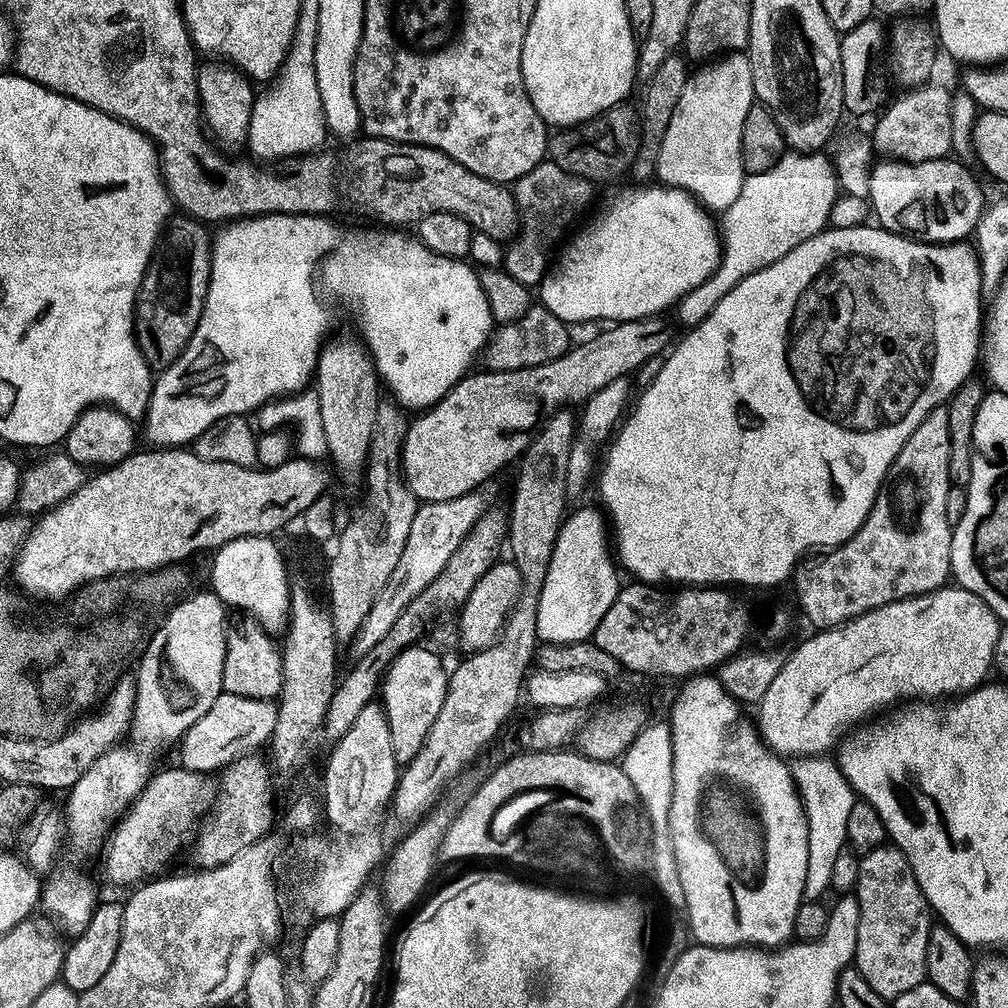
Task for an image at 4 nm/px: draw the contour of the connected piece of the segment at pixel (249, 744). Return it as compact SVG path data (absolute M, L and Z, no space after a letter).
M229 692L220 693L215 702L211 704L210 710L202 718L198 718L198 722L194 722L194 726L189 732L184 733L180 740L180 764L181 767L191 772L211 773L211 768L215 770L223 769L227 764L231 764L238 757L244 757L257 753L260 744L267 745L272 734L272 725L275 721L277 709L266 700L245 700L239 696L231 696Z

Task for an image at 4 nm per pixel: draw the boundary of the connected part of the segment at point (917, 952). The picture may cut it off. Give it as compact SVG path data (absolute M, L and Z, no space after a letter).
M885 842L880 847L863 853L859 860L854 895L860 904L860 917L858 918L858 942L854 967L860 971L862 978L866 978L866 982L870 982L874 994L891 1002L926 980L928 974L926 948L934 916L929 909L928 900L922 894L920 883L914 878L910 862L906 862L900 848Z

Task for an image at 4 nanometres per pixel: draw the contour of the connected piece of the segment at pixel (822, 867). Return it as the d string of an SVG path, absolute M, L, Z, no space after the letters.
M823 755L805 756L797 763L800 765L794 768L794 779L802 793L804 811L808 813L808 861L804 895L812 902L819 901L820 895L832 884L840 851L848 844L846 822L858 799L850 782L842 774L839 763L835 759L828 759L832 758Z

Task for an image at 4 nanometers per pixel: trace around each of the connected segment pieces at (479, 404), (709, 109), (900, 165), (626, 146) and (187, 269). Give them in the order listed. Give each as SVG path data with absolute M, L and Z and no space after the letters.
M663 315L647 316L644 320L625 320L623 322L616 322L611 325L612 328L609 332L604 332L601 336L596 336L593 340L588 340L585 344L569 347L568 351L563 352L558 358L554 358L550 362L545 364L539 364L538 366L530 366L529 368L519 368L513 372L497 372L495 370L483 370L475 376L475 374L469 374L460 380L452 389L445 394L445 396L433 404L431 408L423 409L419 413L420 416L417 420L413 419L408 425L408 433L405 436L404 449L403 449L403 477L405 483L408 484L408 488L417 497L420 502L435 502L437 500L453 500L459 496L464 496L468 492L477 491L481 487L480 484L483 480L491 478L495 472L500 472L508 463L515 461L517 458L524 455L524 451L527 450L528 444L532 441L534 433L539 429L542 421L545 419L546 414L553 412L559 412L565 406L572 406L572 403L583 402L589 400L594 393L598 390L602 390L602 386L606 386L610 382L627 377L627 372L632 372L635 368L643 366L647 360L652 360L660 351L663 353L665 349L669 347L668 344L668 324L664 321Z
M728 54L697 68L689 75L674 118L666 126L654 172L659 183L692 193L705 208L720 214L738 198L746 175L740 139L746 114L754 103L750 62L747 55Z
M945 158L943 160L931 160L930 162L922 162L915 166L909 166L903 162L880 162L884 164L875 165L870 174L870 190L868 191L867 199L870 201L871 211L876 214L880 220L879 223L887 228L889 232L898 232L901 236L907 236L913 240L923 240L925 244L942 244L945 242L960 242L965 238L971 237L976 231L976 224L980 220L986 207L986 197L984 192L980 189L978 181L972 177L971 172L966 169L963 163L956 158Z
M631 103L617 104L616 107L606 110L601 116L587 120L584 124L575 124L572 128L561 128L551 133L548 142L547 159L553 164L562 166L566 170L580 176L584 180L599 182L599 180L616 180L623 172L627 173L636 163L640 155L640 117Z
M176 214L169 219L157 249L148 264L148 273L142 278L140 292L136 296L136 341L146 358L148 367L153 370L169 368L186 350L198 322L208 293L208 283L212 273L213 233L201 221L193 220L187 214Z

